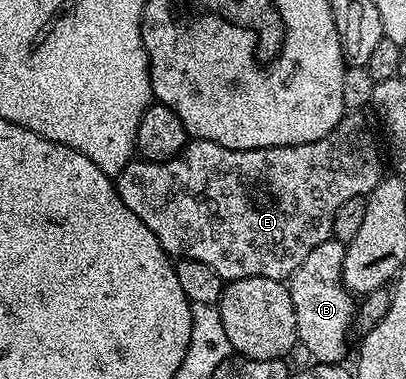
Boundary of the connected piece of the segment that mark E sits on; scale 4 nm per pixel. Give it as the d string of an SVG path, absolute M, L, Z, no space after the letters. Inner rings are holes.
M360 112L345 113L334 132L322 136L322 140L297 146L235 150L197 138L189 141L181 154L165 162L128 162L126 168L115 175L116 191L122 196L122 204L158 236L162 248L173 259L202 260L202 264L214 268L225 280L287 280L318 244L332 237L338 208L342 208L346 200L354 200L354 196L366 196L385 177L380 146L364 116Z

